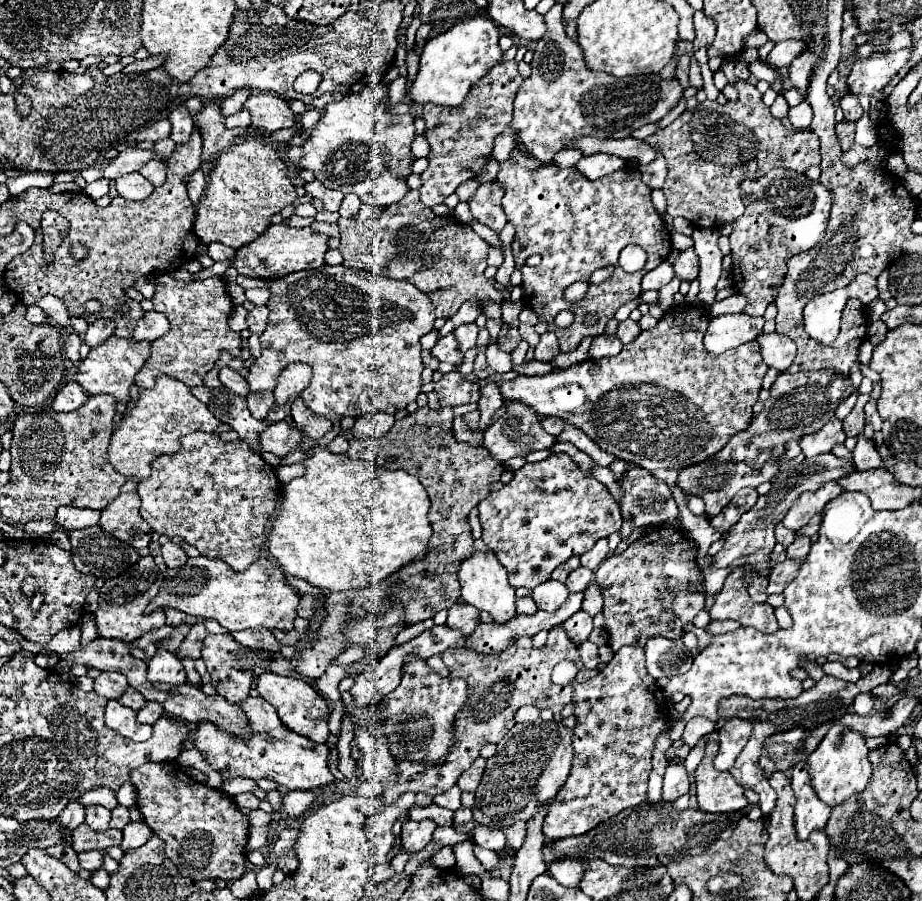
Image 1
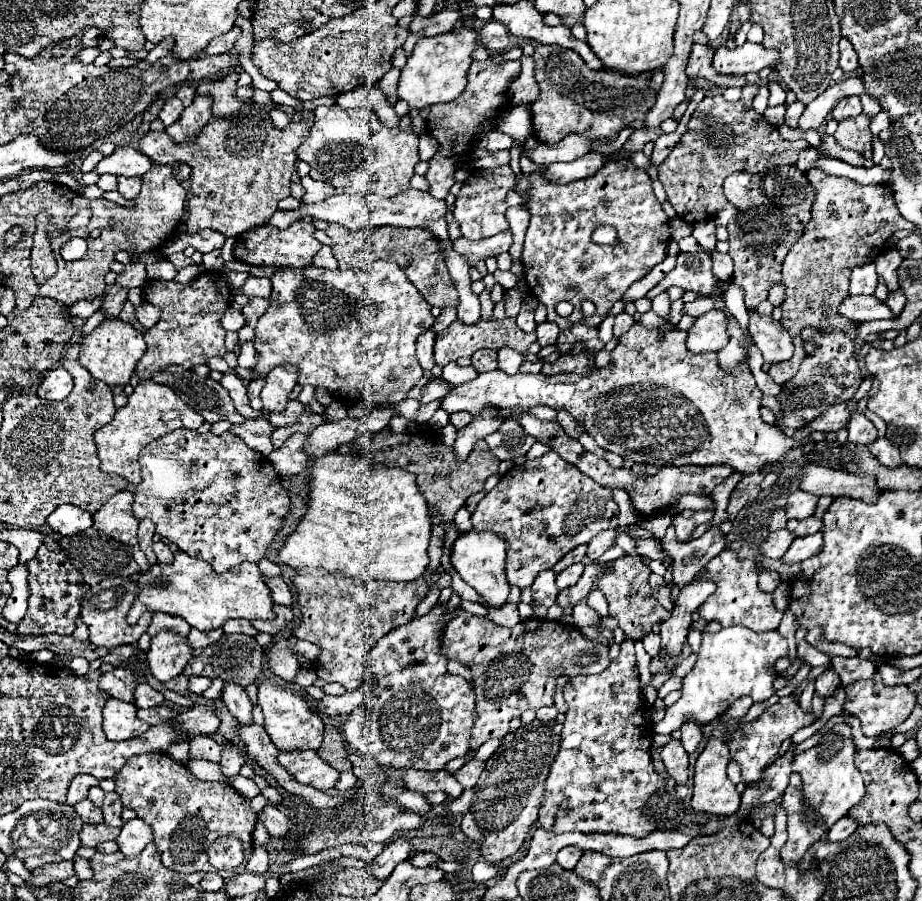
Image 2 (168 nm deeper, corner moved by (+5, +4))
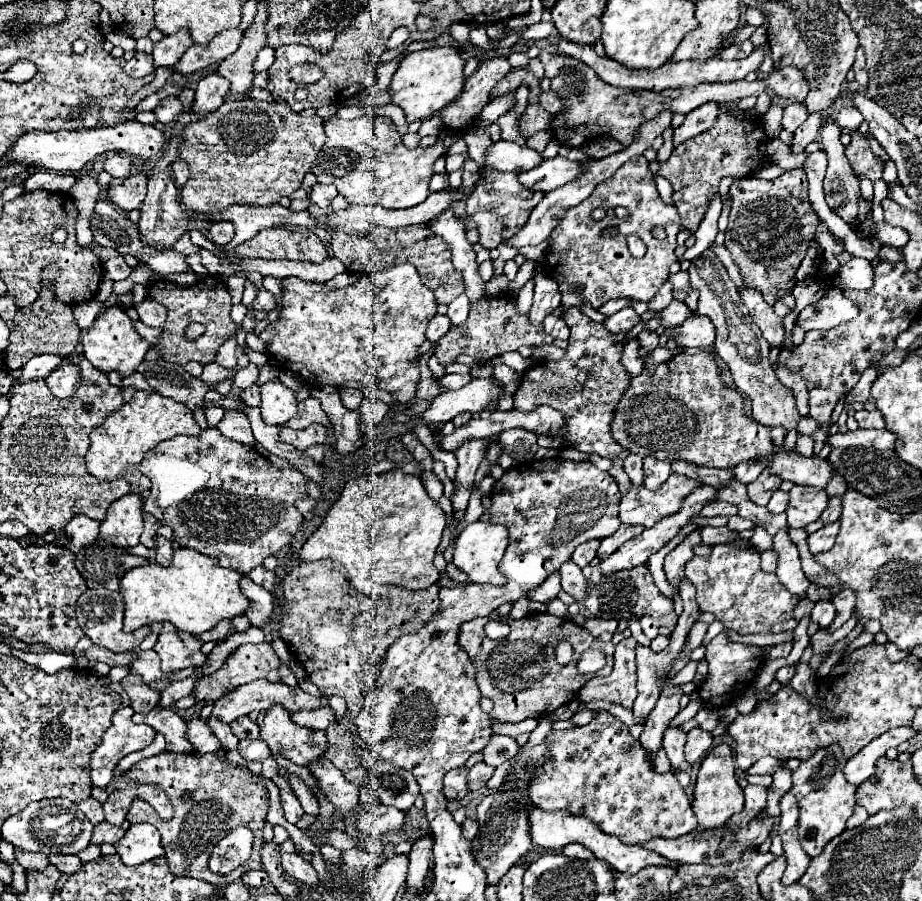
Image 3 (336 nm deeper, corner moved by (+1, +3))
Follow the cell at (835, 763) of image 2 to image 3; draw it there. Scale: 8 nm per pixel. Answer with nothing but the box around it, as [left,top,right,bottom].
[793,746,855,858]

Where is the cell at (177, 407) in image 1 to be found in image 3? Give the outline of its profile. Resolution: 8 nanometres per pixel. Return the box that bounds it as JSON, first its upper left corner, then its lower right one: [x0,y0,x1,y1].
[85,390,201,494]

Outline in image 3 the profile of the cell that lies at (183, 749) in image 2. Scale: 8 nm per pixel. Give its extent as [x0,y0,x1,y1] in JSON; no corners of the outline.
[133,708,191,752]

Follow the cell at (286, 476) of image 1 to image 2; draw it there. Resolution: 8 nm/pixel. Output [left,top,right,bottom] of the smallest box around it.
[268,433,307,477]

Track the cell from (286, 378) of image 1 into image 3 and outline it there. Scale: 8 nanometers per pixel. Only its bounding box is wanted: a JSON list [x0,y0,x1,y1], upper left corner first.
[261,380,297,426]

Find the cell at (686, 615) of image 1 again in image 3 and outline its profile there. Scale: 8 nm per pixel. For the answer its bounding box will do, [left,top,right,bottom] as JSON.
[585,566,673,620]

